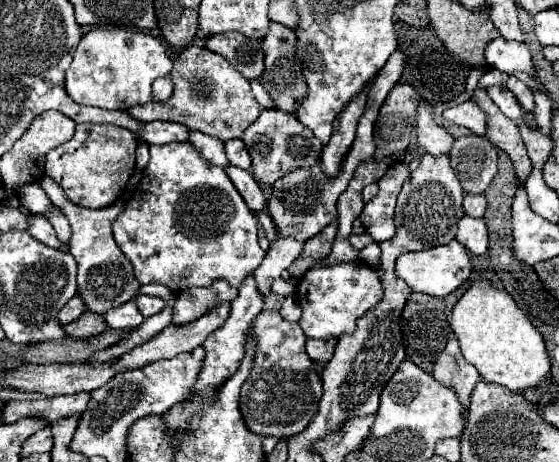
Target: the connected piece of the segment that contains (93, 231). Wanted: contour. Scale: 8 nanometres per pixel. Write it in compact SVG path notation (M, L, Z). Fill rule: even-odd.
M41 177L39 185L45 189L49 199L65 213L65 217L71 223L73 235L69 241L69 253L77 259L77 265L79 265L77 287L79 287L79 295L87 303L87 309L103 315L109 307L117 307L117 305L133 299L137 295L139 283L133 279L133 267L125 259L125 255L121 255L121 249L117 247L117 243L111 235L113 221L123 211L125 201L131 197L131 193L125 193L117 203L113 203L105 209L93 211L93 209L85 209L85 207L77 207L77 205L69 203L65 199L65 193L61 191L61 187L57 187L57 183L53 183L53 179L49 179L49 177Z

